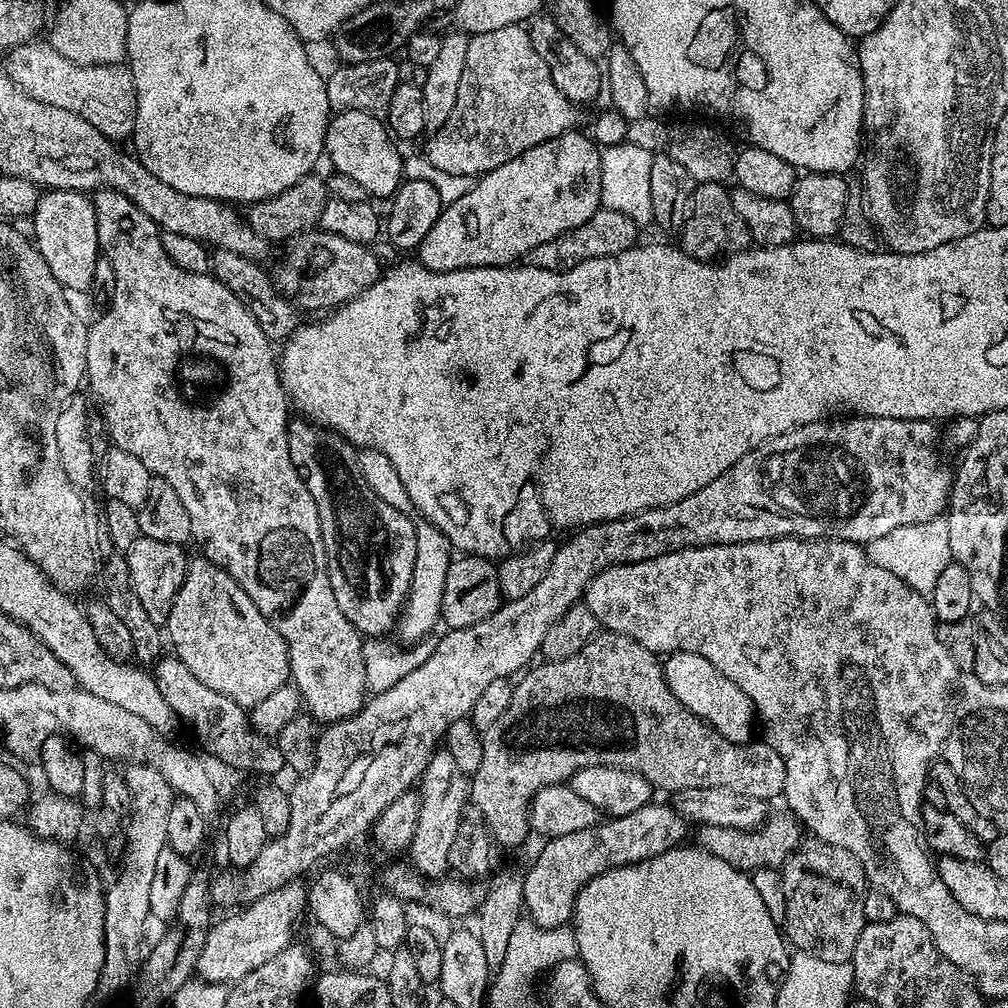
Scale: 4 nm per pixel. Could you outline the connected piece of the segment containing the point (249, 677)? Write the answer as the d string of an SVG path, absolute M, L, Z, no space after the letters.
M203 558L189 559L182 586L170 606L166 636L172 639L171 651L186 662L198 682L234 698L245 710L289 683L292 675L288 643L282 634L270 626L250 594L226 569Z

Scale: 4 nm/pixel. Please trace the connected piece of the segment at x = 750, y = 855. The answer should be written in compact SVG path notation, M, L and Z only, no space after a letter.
M773 811L759 828L738 830L730 826L710 826L701 824L695 829L695 843L704 852L714 854L714 858L722 858L722 862L730 862L730 866L742 872L751 873L755 868L779 869L784 861L800 847L802 843L802 825L791 812Z

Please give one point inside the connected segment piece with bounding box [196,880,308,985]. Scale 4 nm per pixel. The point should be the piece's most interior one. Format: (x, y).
(240, 943)

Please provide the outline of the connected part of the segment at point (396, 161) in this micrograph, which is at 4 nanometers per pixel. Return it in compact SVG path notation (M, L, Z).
M363 110L335 113L329 119L324 135L326 160L333 164L331 167L346 174L346 178L351 178L353 182L358 182L358 186L365 188L368 197L377 201L387 201L395 196L404 180L405 157L400 156L396 147L397 141L388 131L385 121L379 115Z

